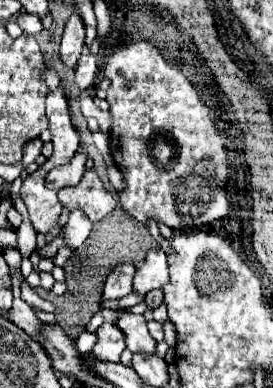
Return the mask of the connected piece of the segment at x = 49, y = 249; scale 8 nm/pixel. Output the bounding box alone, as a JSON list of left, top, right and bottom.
[38,231,64,258]

